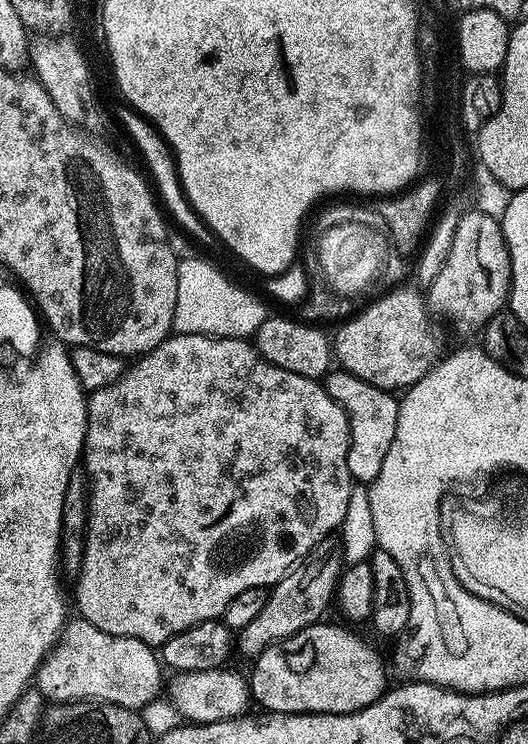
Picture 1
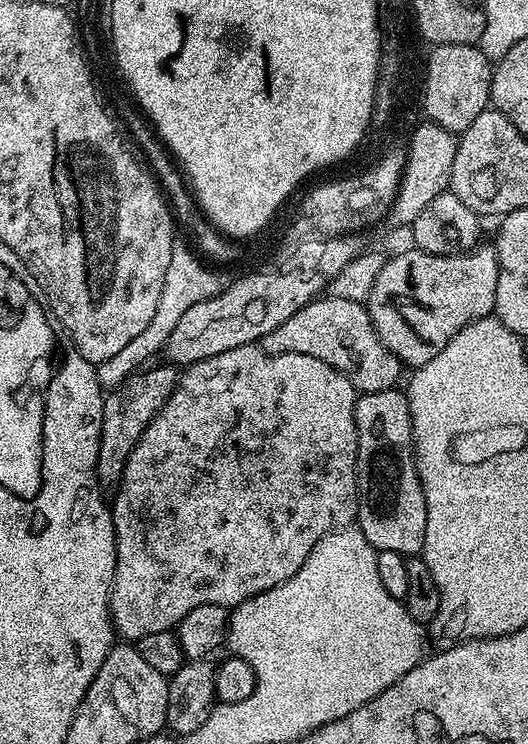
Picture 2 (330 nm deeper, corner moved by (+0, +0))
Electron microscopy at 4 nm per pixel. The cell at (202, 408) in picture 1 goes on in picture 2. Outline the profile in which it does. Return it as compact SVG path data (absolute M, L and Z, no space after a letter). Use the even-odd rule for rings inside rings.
M247 344L246 346L238 346L234 350L226 350L226 354L214 354L214 358L206 358L205 360L189 364L179 373L176 389L173 390L172 396L160 407L158 414L150 422L150 426L146 426L142 438L138 438L138 442L126 462L126 470L120 479L120 487L115 489L114 496L116 496L116 501L111 501L110 504L112 521L114 522L114 534L116 535L116 571L112 574L112 593L108 596L108 613L112 615L113 629L119 635L121 632L125 636L121 636L125 641L140 642L136 640L144 639L144 641L147 641L149 638L156 638L161 634L171 633L176 625L182 622L182 618L186 618L186 614L190 614L190 610L194 610L194 606L217 604L231 610L237 604L246 602L250 598L254 598L258 594L262 594L266 590L270 590L274 586L294 578L294 574L298 574L302 562L306 562L310 550L314 550L314 546L318 546L318 542L327 532L331 532L335 527L347 528L355 521L358 507L358 493L356 490L356 451L358 450L358 438L356 437L356 419L354 418L357 395L358 393L353 388L352 383L338 370L326 366L326 362L318 362L318 358L310 358L310 354L294 354L293 352L290 354L267 356L263 348L256 344Z

